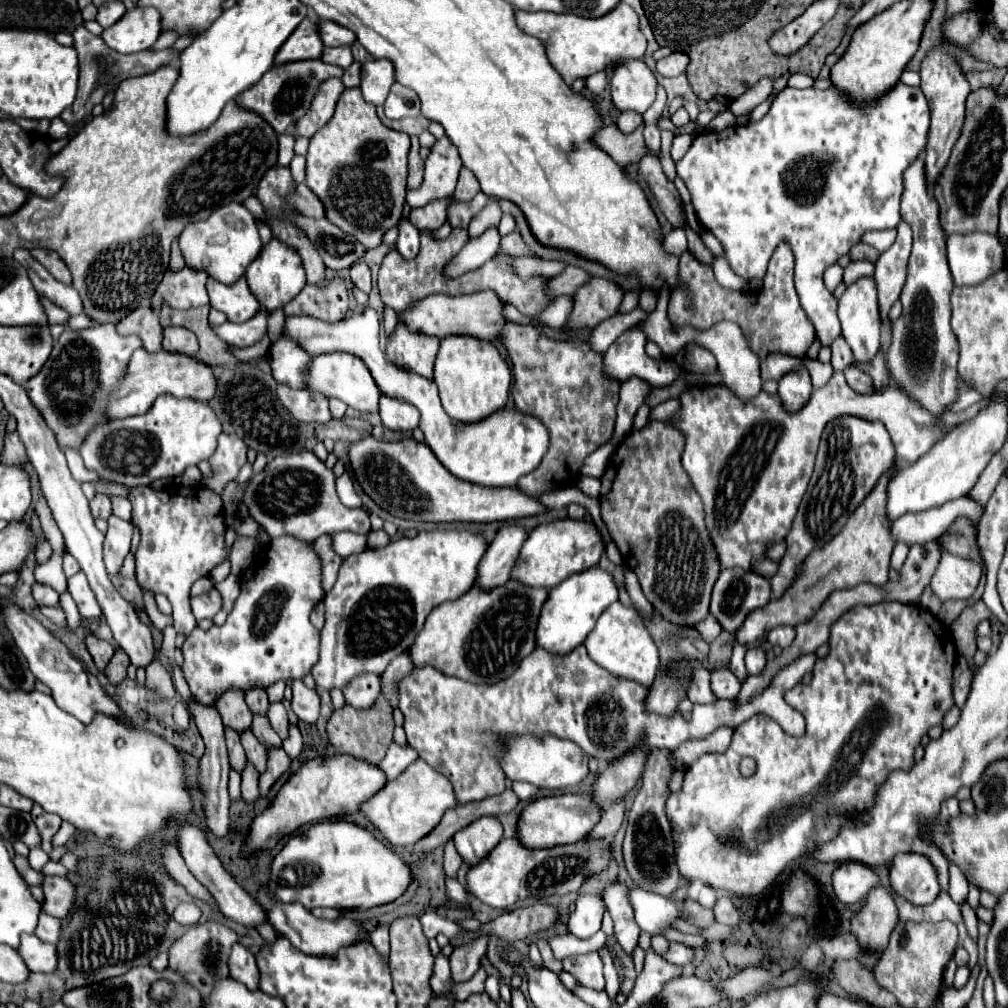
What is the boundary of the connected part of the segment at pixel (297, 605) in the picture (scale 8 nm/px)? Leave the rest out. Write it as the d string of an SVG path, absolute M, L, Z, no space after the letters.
M288 534L274 538L268 550L264 550L258 556L258 560L254 560L252 566L244 572L240 582L240 596L236 598L236 604L228 614L228 620L222 626L212 626L206 632L196 626L196 630L188 634L182 646L184 652L182 672L186 676L190 692L198 698L198 702L214 704L216 696L228 688L240 690L248 690L254 686L266 688L276 680L302 678L304 674L308 674L314 662L318 660L320 640L320 632L310 622L310 612L322 598L324 598L322 560L316 554L314 544L300 542L298 538L292 538Z

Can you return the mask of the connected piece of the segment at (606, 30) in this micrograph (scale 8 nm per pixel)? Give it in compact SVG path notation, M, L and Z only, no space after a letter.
M620 2L612 14L604 14L604 18L576 18L570 14L548 14L548 12L528 12L516 10L516 24L536 36L548 54L550 64L562 74L566 84L572 84L576 78L590 76L594 72L606 70L608 62L616 58L642 58L646 52L646 38L638 28L636 12Z

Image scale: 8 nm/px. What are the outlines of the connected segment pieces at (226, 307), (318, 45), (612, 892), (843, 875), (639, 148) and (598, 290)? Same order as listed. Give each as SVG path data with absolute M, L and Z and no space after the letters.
M210 278L208 294L212 308L224 312L230 322L246 322L262 308L260 302L256 302L256 296L250 292L246 278L240 278L236 284L230 286Z
M304 18L300 26L288 36L288 42L280 48L280 54L276 54L274 66L282 66L294 60L310 60L310 58L320 58L322 54L322 40L316 30L316 22L310 18Z
M612 882L604 888L604 902L610 910L610 916L614 920L614 936L618 940L618 944L632 954L634 946L638 944L638 934L640 928L634 920L634 910L630 906L630 898L628 898L628 886L622 882Z
M842 862L832 874L832 884L836 896L844 904L854 904L862 900L876 884L880 884L880 878L870 866L864 866L862 862Z
M644 122L630 135L623 135L616 125L609 125L606 128L600 128L594 134L592 144L604 150L620 166L636 164L648 152L643 130Z
M592 278L574 294L574 310L566 328L594 328L614 316L622 304L624 290L606 278Z

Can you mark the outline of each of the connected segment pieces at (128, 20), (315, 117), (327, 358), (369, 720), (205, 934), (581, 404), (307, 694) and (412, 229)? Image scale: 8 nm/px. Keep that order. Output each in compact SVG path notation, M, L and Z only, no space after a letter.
M154 8L128 10L114 26L102 32L108 48L118 54L134 54L148 50L160 36L160 14Z
M340 78L324 80L316 90L316 98L312 100L312 106L308 108L304 118L300 118L296 122L296 128L292 130L292 134L310 138L316 130L320 130L332 118L334 106L336 106L342 90L344 90L344 84Z
M330 352L330 354L320 354L312 360L310 366L310 390L322 392L326 398L340 398L346 402L350 408L360 410L360 412L378 412L380 410L380 388L376 386L368 366L364 362L348 352Z
M380 696L378 702L368 708L368 710L356 710L352 706L344 706L340 710L334 710L332 718L326 724L326 732L330 738L330 744L342 752L342 754L350 754L354 758L366 760L370 764L378 764L388 746L392 744L392 732L394 732L394 720L392 720L392 708L390 704Z
M210 920L210 922L204 922L204 924L194 924L186 930L186 934L182 938L178 938L170 946L166 970L180 974L186 984L194 986L202 994L202 998L208 998L208 994L212 994L212 990L214 990L216 978L220 980L220 978L230 976L228 954L230 954L230 948L236 940L238 940L236 932L232 932L228 926L224 926L216 920Z
M508 322L502 344L512 360L516 408L540 418L550 430L548 454L532 474L520 478L518 488L542 496L574 484L586 456L612 436L620 380L604 374L604 354L594 352L588 342L558 342L530 326Z
M294 680L292 682L292 692L294 692L292 710L296 712L296 716L302 722L314 724L318 720L318 714L320 714L320 698L318 698L318 692L306 688L302 684L302 680Z
M400 218L398 222L398 242L396 242L396 250L404 256L404 258L414 258L418 254L420 248L420 238L418 238L418 230L416 226L412 226L412 222L408 218Z

